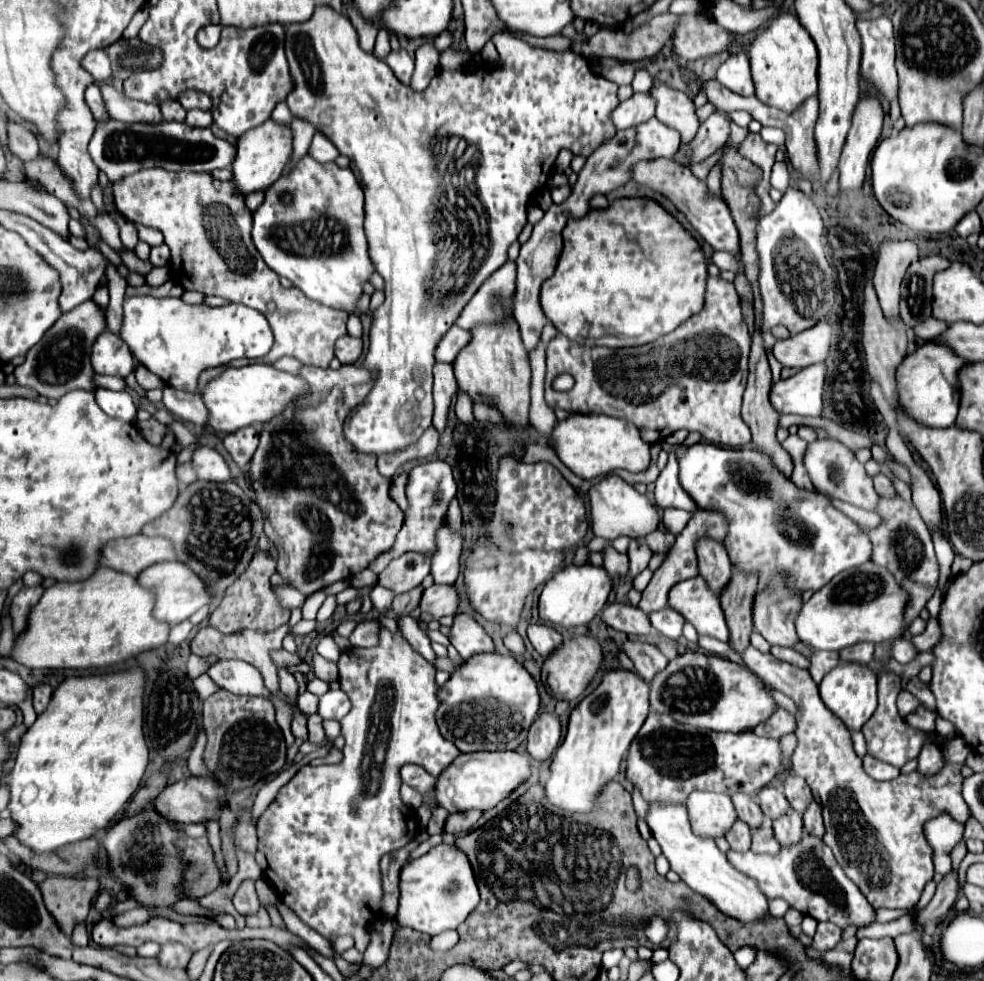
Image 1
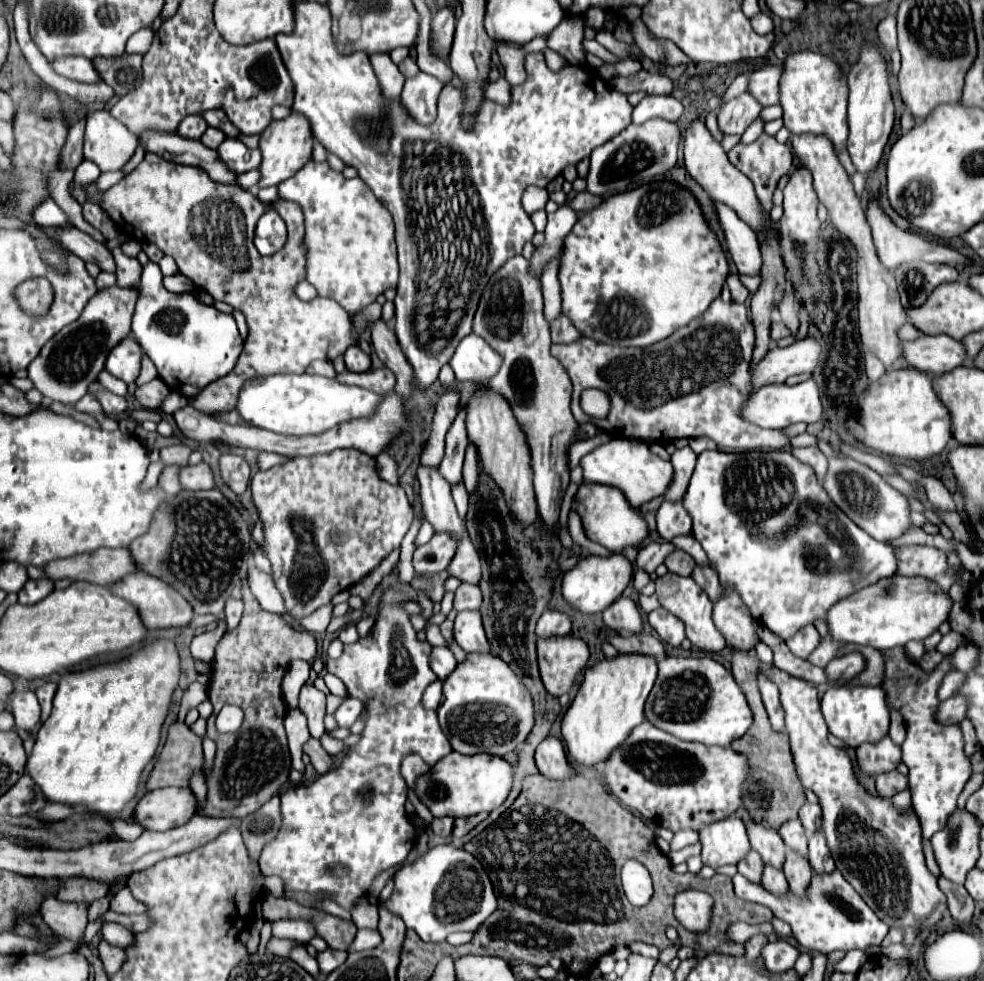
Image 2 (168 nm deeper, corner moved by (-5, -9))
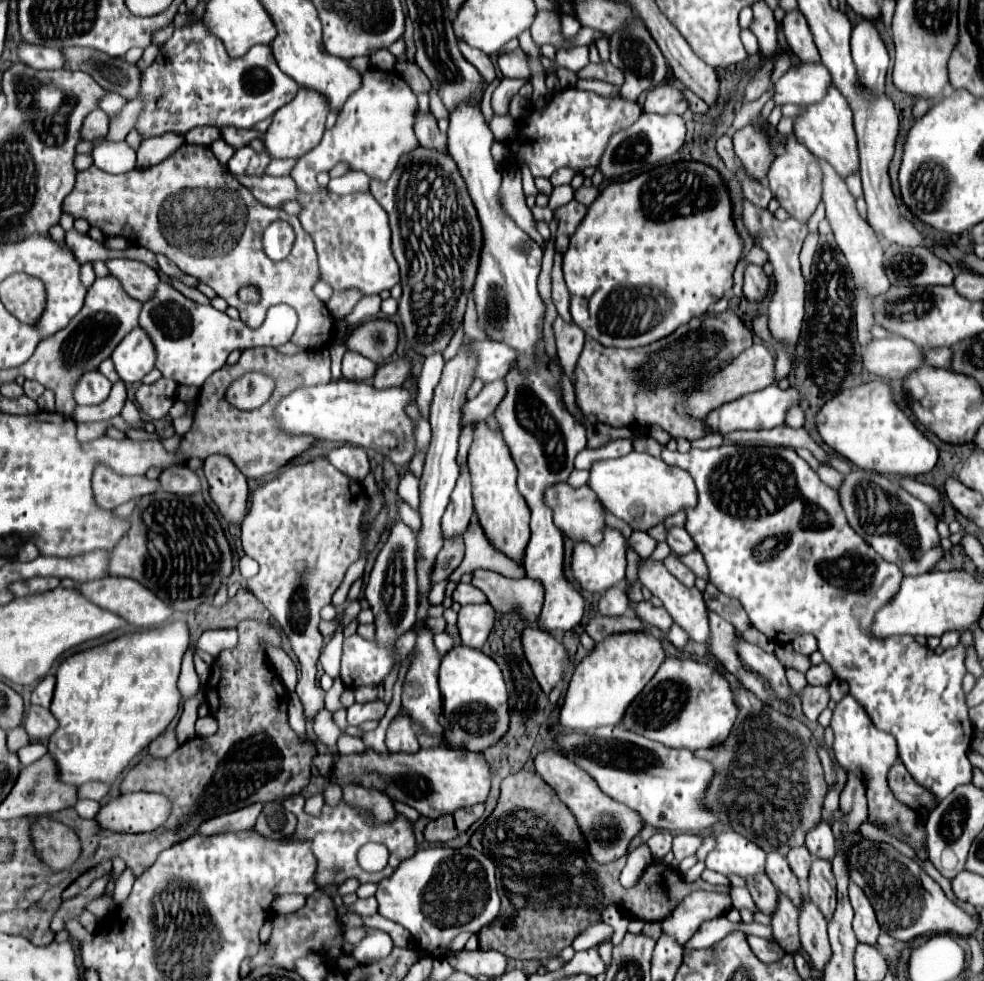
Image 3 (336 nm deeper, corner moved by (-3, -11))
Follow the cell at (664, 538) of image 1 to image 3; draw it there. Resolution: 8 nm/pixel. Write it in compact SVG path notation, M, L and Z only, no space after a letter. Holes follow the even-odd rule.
M674 553L664 559L664 565L666 565L666 569L668 569L678 581L682 581L686 587L694 587L696 575L694 575L690 569L686 569L686 565L682 565L682 561L678 561L678 557L676 557Z

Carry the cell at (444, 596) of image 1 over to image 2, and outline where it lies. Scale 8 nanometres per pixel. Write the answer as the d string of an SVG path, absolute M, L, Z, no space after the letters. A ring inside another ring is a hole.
M462 583L454 595L454 609L456 611L474 611L482 603L482 593L478 585Z

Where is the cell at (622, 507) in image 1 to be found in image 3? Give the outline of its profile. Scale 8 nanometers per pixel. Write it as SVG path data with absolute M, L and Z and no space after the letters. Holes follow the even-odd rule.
M568 483L550 485L550 489L546 489L544 501L554 513L554 525L558 525L558 529L566 537L570 537L572 541L584 539L592 545L598 545L602 541L602 529L606 527L606 523L604 523L604 505L598 501L596 493L588 485L578 487L578 489L570 487Z

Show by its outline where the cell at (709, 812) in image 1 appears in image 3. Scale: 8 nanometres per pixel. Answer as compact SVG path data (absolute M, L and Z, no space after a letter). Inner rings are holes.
M734 831L716 837L716 849L706 857L706 867L722 875L738 875L742 879L764 873L766 853L752 841Z

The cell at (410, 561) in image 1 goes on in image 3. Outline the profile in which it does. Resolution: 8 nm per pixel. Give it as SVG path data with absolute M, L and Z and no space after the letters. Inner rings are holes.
M460 467L460 477L458 485L454 487L454 493L450 497L450 505L442 517L442 529L444 529L444 539L454 537L456 533L462 535L468 527L468 521L474 513L472 507L472 489L470 489L470 473L468 467Z

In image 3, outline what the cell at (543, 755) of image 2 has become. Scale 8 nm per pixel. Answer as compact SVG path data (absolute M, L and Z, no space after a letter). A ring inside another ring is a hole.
M554 751L538 753L534 765L536 765L538 775L558 793L558 797L562 797L562 803L568 805L568 809L576 817L576 823L588 845L588 853L596 863L614 863L622 855L626 855L630 841L644 829L644 821L642 821L642 817L638 817L638 813L634 813L632 809L626 809L626 805L606 797L598 789L596 781L586 771L572 765L560 753L554 753Z

